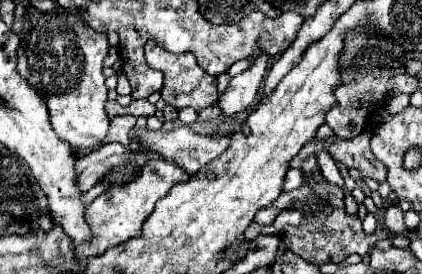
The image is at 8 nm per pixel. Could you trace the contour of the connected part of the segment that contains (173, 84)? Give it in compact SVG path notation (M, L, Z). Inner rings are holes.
M146 44L146 60L148 64L152 64L152 68L164 72L164 88L160 92L162 100L174 108L194 108L196 112L214 106L218 102L218 88L216 88L216 78L210 76L208 72L204 72L194 54L172 54L172 52L164 52L164 48L160 48L158 44Z

